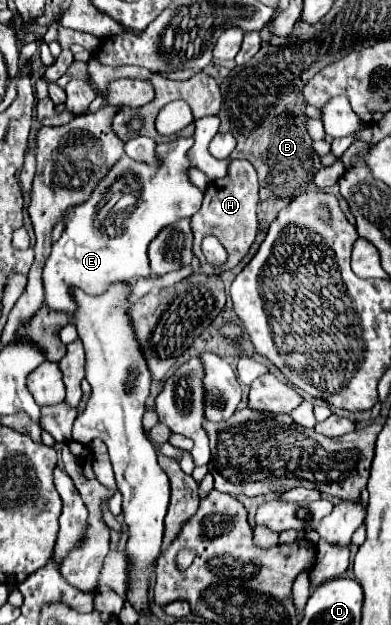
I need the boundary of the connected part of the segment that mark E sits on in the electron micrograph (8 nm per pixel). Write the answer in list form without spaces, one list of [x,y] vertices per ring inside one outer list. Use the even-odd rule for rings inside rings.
[[[178,138],[168,144],[160,144],[156,148],[158,154],[158,164],[148,166],[130,160],[128,156],[122,156],[118,164],[112,166],[112,170],[106,174],[106,178],[96,186],[94,194],[90,196],[88,202],[72,208],[66,214],[66,230],[60,236],[58,242],[52,246],[52,254],[46,260],[44,266],[44,306],[48,310],[56,312],[66,312],[74,314],[78,304],[74,304],[74,288],[82,288],[90,296],[100,296],[106,292],[108,286],[116,282],[126,282],[126,280],[136,280],[136,278],[148,278],[150,276],[150,266],[148,266],[148,254],[146,248],[154,240],[154,236],[170,226],[172,222],[192,216],[198,212],[202,204],[202,190],[196,188],[188,176],[186,170],[192,166],[188,162],[188,150],[194,144],[192,138]],[[124,174],[134,174],[136,180],[140,182],[140,198],[130,212],[130,216],[124,220],[122,232],[116,236],[104,234],[100,228],[96,228],[96,216],[98,216],[98,206],[104,198],[104,194],[110,190],[110,186],[122,178]]]

